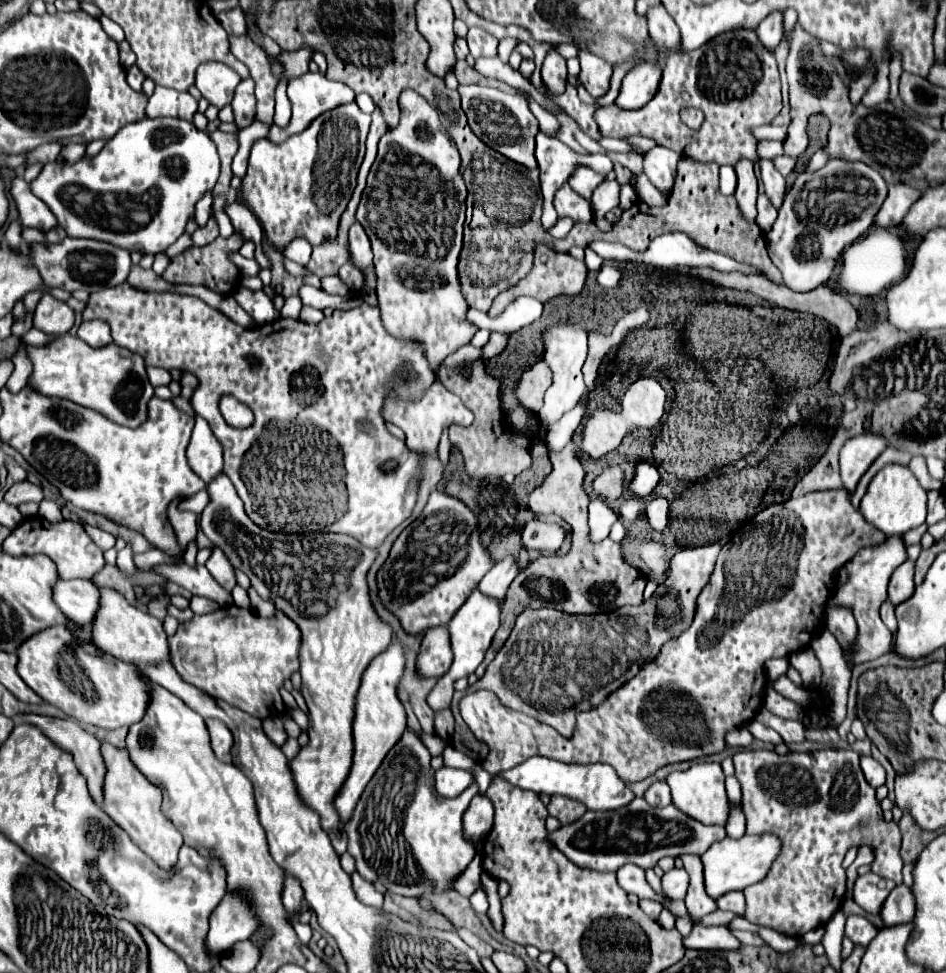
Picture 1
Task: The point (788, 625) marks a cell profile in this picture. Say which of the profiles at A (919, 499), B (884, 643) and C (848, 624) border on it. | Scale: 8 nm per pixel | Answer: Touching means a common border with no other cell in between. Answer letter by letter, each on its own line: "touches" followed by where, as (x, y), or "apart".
A: touches (871, 524)
B: touches (861, 549)
C: touches (825, 617)

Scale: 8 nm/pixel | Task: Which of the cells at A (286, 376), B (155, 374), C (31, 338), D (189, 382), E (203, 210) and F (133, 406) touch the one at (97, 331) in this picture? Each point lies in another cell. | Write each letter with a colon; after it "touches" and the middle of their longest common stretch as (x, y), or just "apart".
A: touches (103, 321)
B: apart
C: apart
D: apart
E: apart
F: touches (90, 345)

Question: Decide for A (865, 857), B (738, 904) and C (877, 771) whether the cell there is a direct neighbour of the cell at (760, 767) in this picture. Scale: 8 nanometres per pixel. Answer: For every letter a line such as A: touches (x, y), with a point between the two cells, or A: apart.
A: touches (870, 848)
B: touches (745, 902)
C: touches (864, 775)

